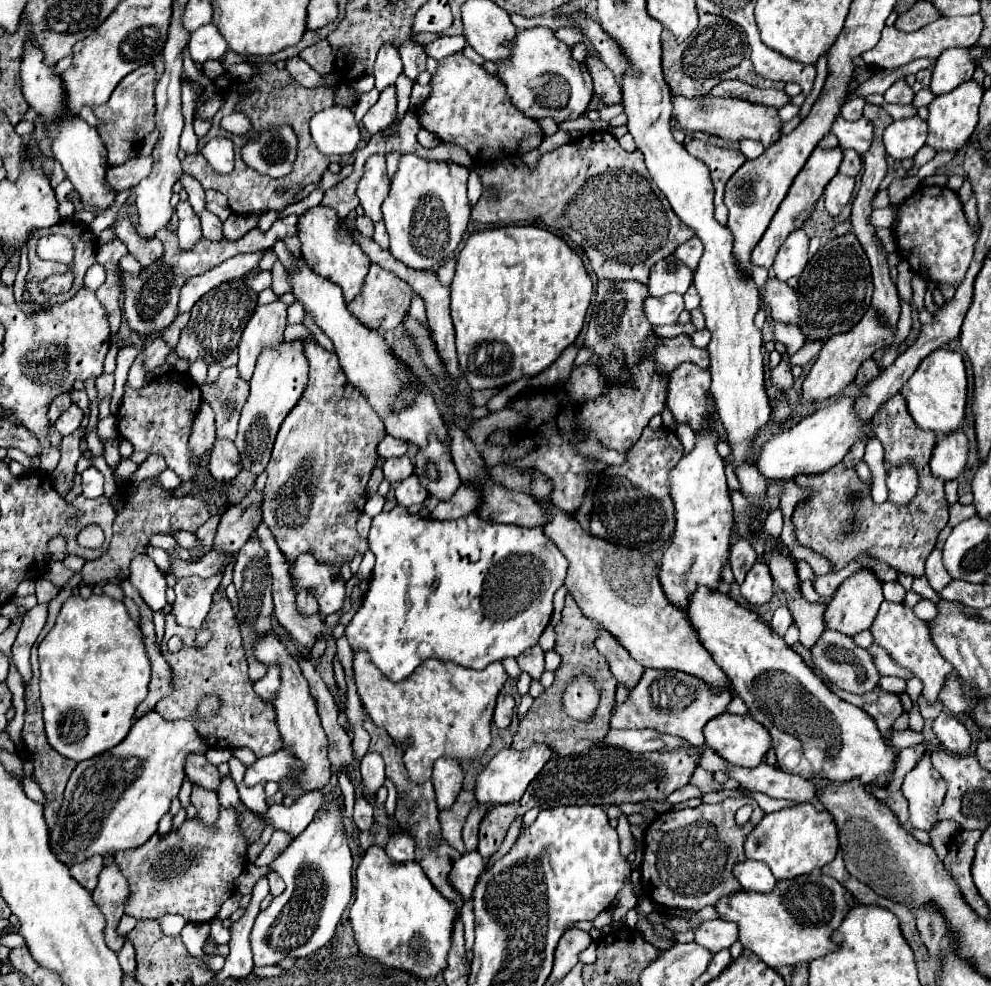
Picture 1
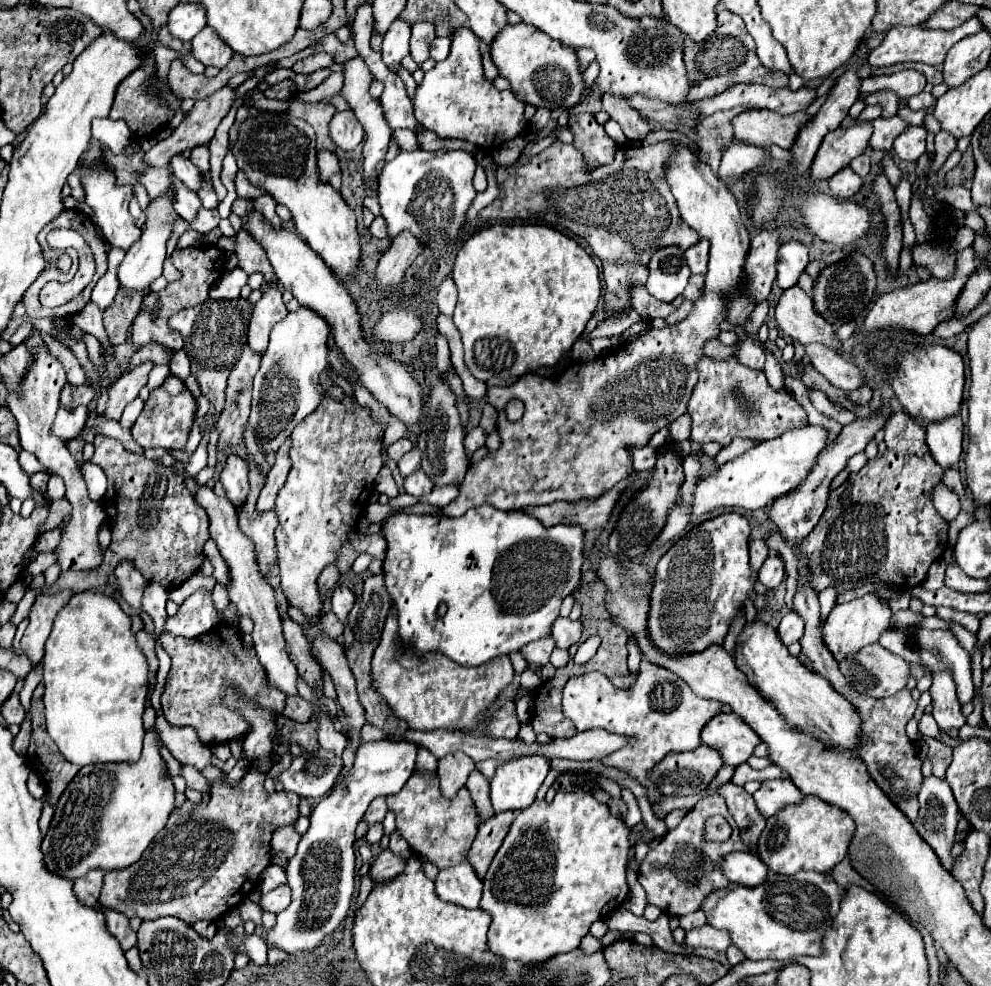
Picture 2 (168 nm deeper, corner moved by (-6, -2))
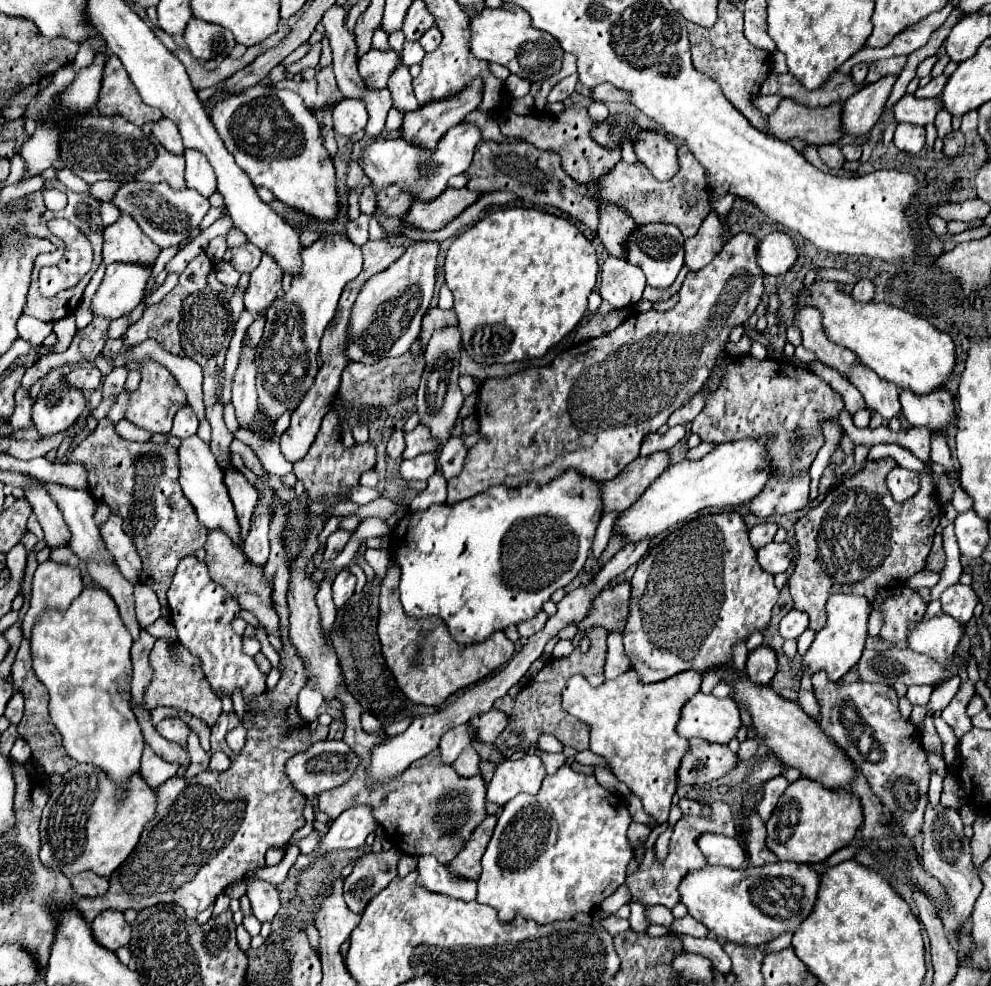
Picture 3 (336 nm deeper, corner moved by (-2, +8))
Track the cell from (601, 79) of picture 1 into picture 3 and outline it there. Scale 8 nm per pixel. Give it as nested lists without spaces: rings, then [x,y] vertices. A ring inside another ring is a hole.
[[[643,129],[643,133],[639,133],[639,141],[635,141],[633,149],[635,149],[635,155],[639,157],[639,161],[645,163],[645,167],[659,181],[671,179],[679,169],[677,167],[677,145],[657,131]]]

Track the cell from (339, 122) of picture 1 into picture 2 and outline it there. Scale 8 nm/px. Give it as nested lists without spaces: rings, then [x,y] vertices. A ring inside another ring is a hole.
[[[351,109],[335,113],[329,123],[329,131],[331,131],[333,143],[343,151],[355,149],[363,141],[363,135],[365,135],[361,123],[357,121],[357,117]]]

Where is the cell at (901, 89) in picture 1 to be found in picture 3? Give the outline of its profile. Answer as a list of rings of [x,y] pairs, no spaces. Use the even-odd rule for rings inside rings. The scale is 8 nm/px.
[[[933,77],[925,87],[919,87],[917,91],[915,91],[915,97],[917,99],[931,99],[931,97],[939,97],[941,95],[941,91],[943,91],[943,87],[945,87],[945,83],[947,83],[947,77]]]

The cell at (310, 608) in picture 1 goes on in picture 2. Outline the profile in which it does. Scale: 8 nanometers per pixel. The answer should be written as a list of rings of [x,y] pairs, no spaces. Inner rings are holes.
[[[331,563],[329,567],[325,567],[319,575],[319,589],[323,591],[323,595],[329,595],[333,591],[333,587],[337,585],[341,573],[339,573],[339,567],[335,563]]]

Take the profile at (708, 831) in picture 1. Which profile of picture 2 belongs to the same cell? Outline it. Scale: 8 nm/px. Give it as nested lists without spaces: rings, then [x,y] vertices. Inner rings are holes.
[[[711,793],[711,795],[703,797],[695,805],[695,809],[689,811],[689,815],[683,817],[683,821],[677,825],[677,829],[669,831],[661,839],[661,843],[645,855],[637,879],[643,885],[643,889],[647,891],[647,903],[657,905],[665,915],[673,915],[673,917],[681,917],[681,915],[697,911],[701,901],[705,899],[705,895],[709,895],[711,891],[715,891],[719,887],[727,887],[729,881],[719,871],[719,861],[723,859],[723,855],[731,853],[731,851],[747,851],[747,847],[743,847],[743,839],[739,835],[739,829],[737,829],[733,817],[727,811],[725,799],[719,793]],[[717,813],[723,815],[733,825],[733,833],[731,833],[731,839],[725,843],[707,843],[703,839],[703,825],[705,825],[707,817],[717,815]],[[651,863],[657,863],[663,867],[653,869]]]

